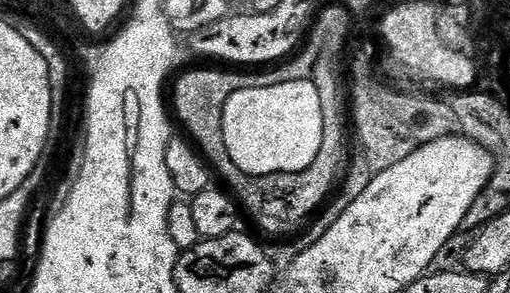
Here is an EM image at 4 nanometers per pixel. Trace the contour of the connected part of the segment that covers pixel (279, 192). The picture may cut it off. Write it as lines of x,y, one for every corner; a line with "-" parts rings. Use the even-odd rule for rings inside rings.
203,67
200,71
185,72
175,83
174,118
177,123
177,118
179,118
180,125
187,130
186,138
194,144
199,154
209,164
210,170
218,178
220,175
228,183
226,186
230,194
234,196
238,206
246,214
247,211
251,214
252,221
259,223
260,229
268,231
271,235
286,236
302,228
328,202
327,194
331,190
332,192
336,190
337,184
342,180
349,166
349,154
347,155
348,108
324,105
321,109
323,118
321,149
317,149
317,157
313,157
313,165
309,165
309,169
301,169
297,173
246,175
241,169
237,169
237,165
233,165
233,157
229,157
223,140
223,106
225,101
229,101
229,97
233,97
237,89
235,75
231,72
234,70
223,70
227,71
210,71
209,68

